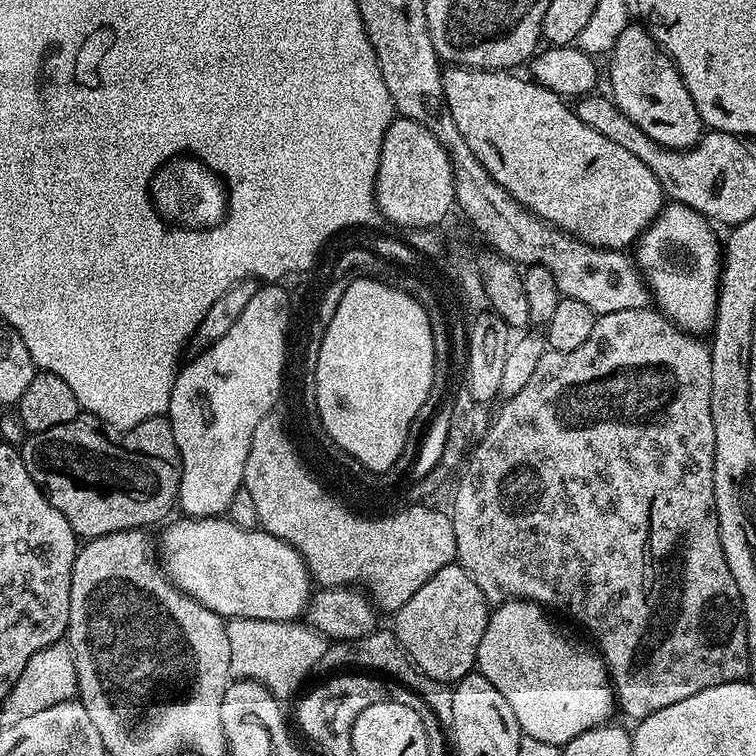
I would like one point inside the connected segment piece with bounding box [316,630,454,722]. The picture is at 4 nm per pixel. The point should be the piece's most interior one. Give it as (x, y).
(379, 651)

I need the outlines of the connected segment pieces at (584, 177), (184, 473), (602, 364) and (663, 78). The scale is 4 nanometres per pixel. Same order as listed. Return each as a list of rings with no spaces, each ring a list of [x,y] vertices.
[[[448,66],[442,75],[446,106],[454,114],[458,134],[466,138],[474,158],[490,170],[490,178],[535,216],[579,236],[584,244],[624,250],[639,240],[664,209],[666,197],[658,178],[654,178],[654,170],[630,150],[618,146],[618,142],[598,134],[598,130],[590,130],[565,97],[546,90],[531,78],[512,76],[516,74],[508,70]]]
[[[276,282],[257,287],[246,310],[238,314],[234,326],[206,351],[193,355],[192,361],[176,373],[170,406],[166,413],[174,430],[174,442],[180,451],[180,499],[178,508],[185,517],[223,517],[231,506],[236,491],[242,488],[246,470],[246,454],[254,438],[254,426],[262,418],[273,415],[280,383],[286,380],[284,335],[288,332],[288,292]]]
[[[651,307],[635,308],[634,310],[618,310],[605,316],[597,316],[594,322],[594,331],[582,346],[569,352],[545,351],[543,358],[538,362],[538,370],[534,370],[530,382],[518,390],[518,394],[507,397],[503,401],[500,413],[492,420],[488,433],[475,441],[462,471],[459,473],[460,485],[456,488],[456,497],[452,500],[450,515],[454,526],[456,539],[456,560],[461,568],[474,578],[474,586],[482,590],[484,597],[493,605],[499,606],[506,600],[531,600],[533,604],[547,606],[549,609],[557,608],[568,616],[573,616],[590,635],[593,636],[595,647],[604,658],[604,665],[608,667],[608,678],[612,682],[612,690],[616,693],[616,702],[619,711],[625,712],[632,722],[644,720],[650,714],[662,710],[666,706],[674,706],[674,702],[682,702],[682,698],[690,698],[690,694],[698,694],[698,690],[710,690],[710,686],[722,686],[726,682],[738,682],[747,677],[750,671],[748,663],[748,627],[744,621],[744,603],[738,594],[738,586],[730,574],[730,566],[726,566],[726,554],[722,550],[720,527],[716,517],[716,503],[714,502],[714,422],[710,418],[710,347],[704,344],[699,335],[683,332],[676,324],[672,323],[662,312]]]
[[[630,22],[618,35],[608,64],[608,80],[612,83],[611,99],[654,142],[663,148],[693,148],[700,141],[702,125],[694,106],[694,98],[686,90],[676,63],[658,46],[643,23]]]

